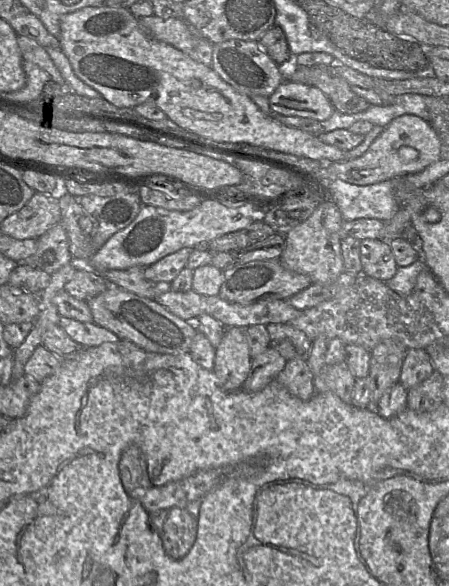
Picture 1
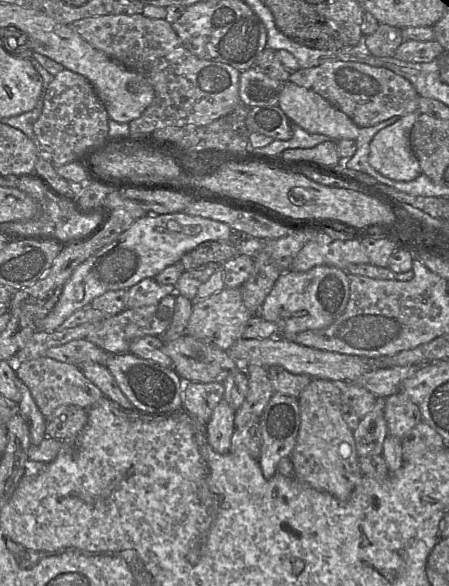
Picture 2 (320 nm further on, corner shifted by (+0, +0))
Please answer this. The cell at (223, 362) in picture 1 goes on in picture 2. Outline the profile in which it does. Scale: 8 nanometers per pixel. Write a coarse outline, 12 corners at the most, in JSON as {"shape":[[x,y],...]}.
{"shape":[[223,399],[206,424],[207,442],[230,452],[236,411]]}

